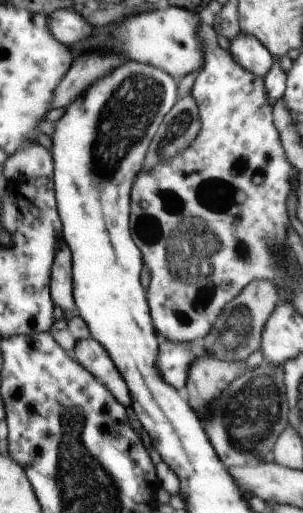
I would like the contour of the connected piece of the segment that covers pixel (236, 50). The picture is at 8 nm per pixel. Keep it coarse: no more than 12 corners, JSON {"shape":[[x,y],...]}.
{"shape":[[241,32],[229,52],[248,73],[265,77],[274,63],[256,37]]}

